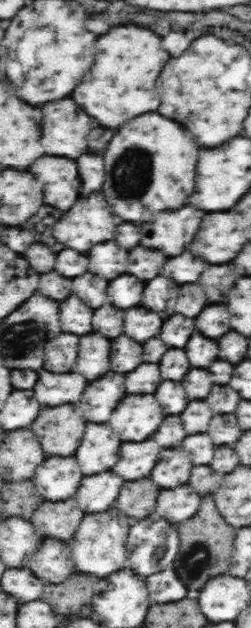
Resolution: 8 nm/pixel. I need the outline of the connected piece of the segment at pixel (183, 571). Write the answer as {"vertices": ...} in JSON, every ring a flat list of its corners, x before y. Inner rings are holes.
{"vertices":[[203,497,199,511,184,522,178,522,179,545,175,556,175,571,179,573,185,587,191,591,195,589,199,593,200,589,208,581,209,577,217,575,219,571,227,571,225,561,230,563,230,553,233,549,235,529,229,527,219,511,215,509,213,497],[231,543,231,549,223,549]]}

